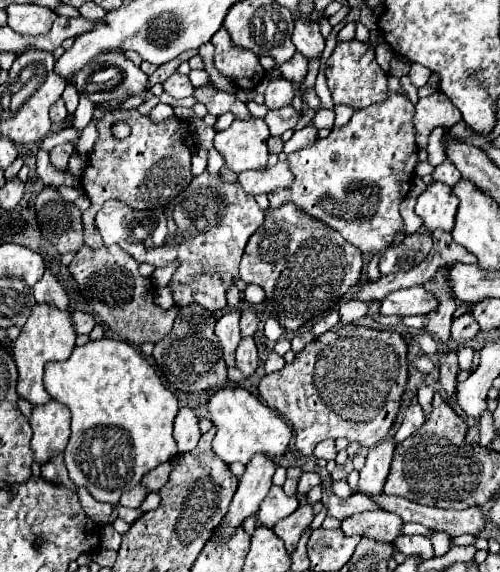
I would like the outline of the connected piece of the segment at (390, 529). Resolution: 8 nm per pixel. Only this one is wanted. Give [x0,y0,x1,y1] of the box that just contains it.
[341,511,403,543]

